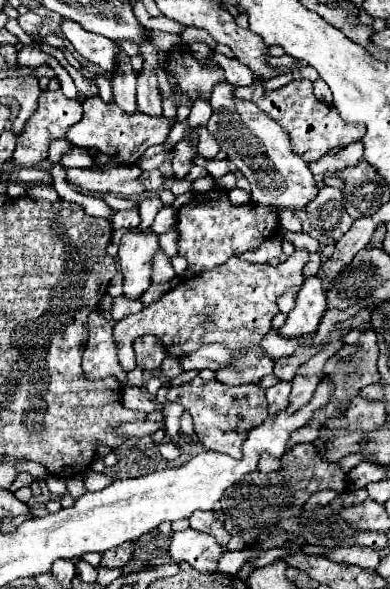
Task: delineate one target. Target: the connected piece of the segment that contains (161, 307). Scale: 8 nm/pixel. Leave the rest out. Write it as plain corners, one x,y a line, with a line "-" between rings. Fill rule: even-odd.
294,251
284,263
276,267
230,257
226,263
206,273
196,273
190,279
184,279
168,293
164,293
154,305
114,325
114,337
122,367
128,371
135,368
133,341
140,335
156,335
166,353
176,359
180,355
196,351
202,345
222,343
234,353
234,361
230,361
226,369
218,369
216,379
224,381
224,385
256,385
274,369
274,359
266,357
266,353
258,349
258,341
262,341
262,337
272,329
270,321
278,313
276,299
288,287
302,287
302,267
306,265
306,261
306,251
-
238,347
246,347
248,353
238,353

